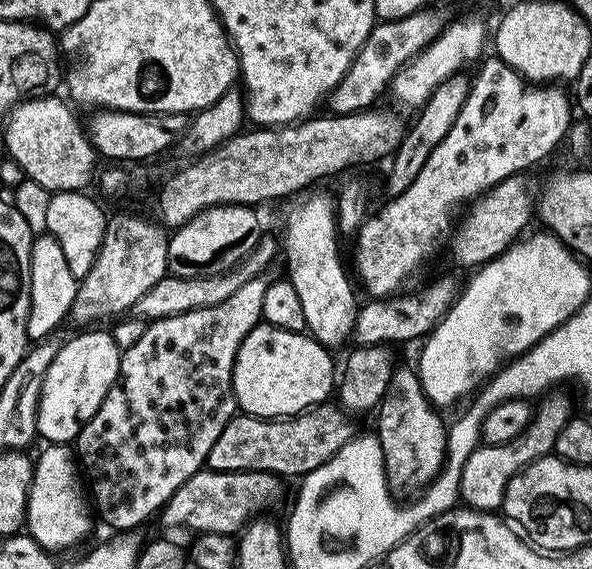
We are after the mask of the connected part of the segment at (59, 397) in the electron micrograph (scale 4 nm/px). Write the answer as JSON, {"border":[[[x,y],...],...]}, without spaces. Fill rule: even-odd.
{"border":[[[86,328],[83,334],[70,338],[59,345],[56,360],[48,368],[44,376],[44,384],[38,401],[38,438],[50,444],[70,444],[77,439],[78,433],[92,420],[92,416],[100,408],[100,404],[110,395],[110,389],[120,377],[123,351],[119,350],[113,333],[109,329]]]}

